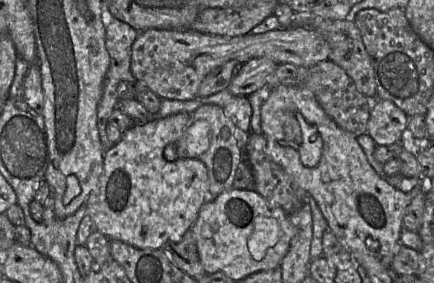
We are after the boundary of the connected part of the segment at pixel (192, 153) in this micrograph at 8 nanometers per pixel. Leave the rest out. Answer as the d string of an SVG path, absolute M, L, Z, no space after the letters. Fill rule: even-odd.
M189 120L187 127L184 131L183 137L177 143L177 145L168 145L165 148L165 156L169 161L173 161L178 158L198 159L203 153L205 153L210 146L211 128L208 122L204 120L198 120L193 123Z

